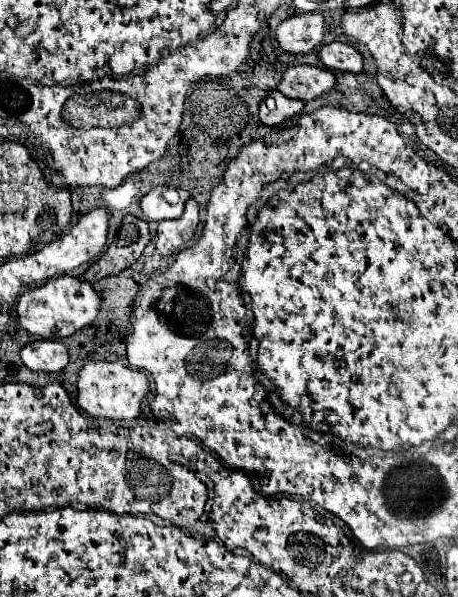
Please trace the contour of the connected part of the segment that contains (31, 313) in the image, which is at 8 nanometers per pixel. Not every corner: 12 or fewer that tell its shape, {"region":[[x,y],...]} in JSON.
{"region":[[71,275],[25,291],[19,325],[61,339],[93,323],[101,297]]}

